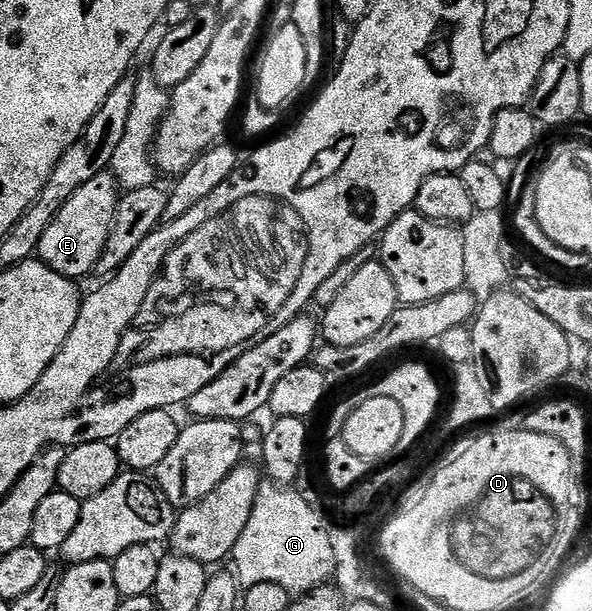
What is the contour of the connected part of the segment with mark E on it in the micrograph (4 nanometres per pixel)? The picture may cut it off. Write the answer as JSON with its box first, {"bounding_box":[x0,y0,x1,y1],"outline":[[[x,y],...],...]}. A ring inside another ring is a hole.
{"bounding_box":[37,171,119,279],"outline":[[[109,171],[84,183],[84,187],[80,187],[64,207],[60,207],[60,215],[48,223],[48,231],[44,231],[44,239],[40,239],[38,244],[37,260],[71,279],[82,279],[85,273],[93,274],[104,251],[104,243],[108,243],[108,231],[112,231],[119,196],[118,183]]]}

